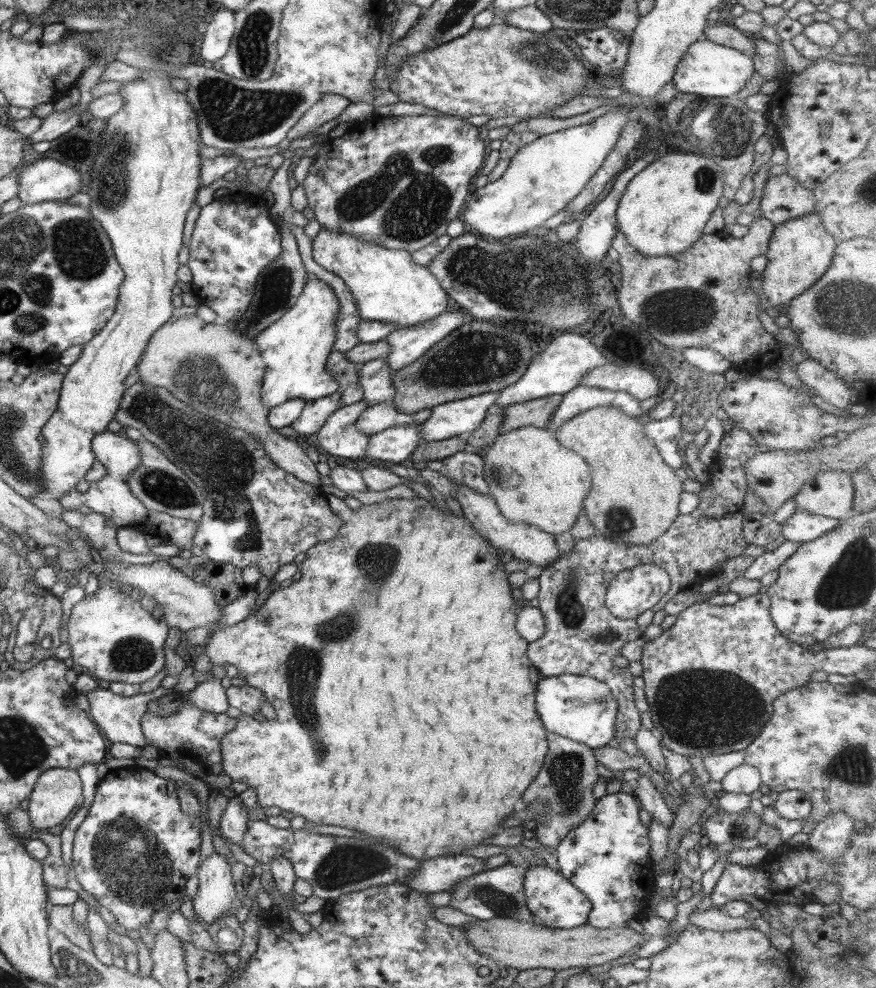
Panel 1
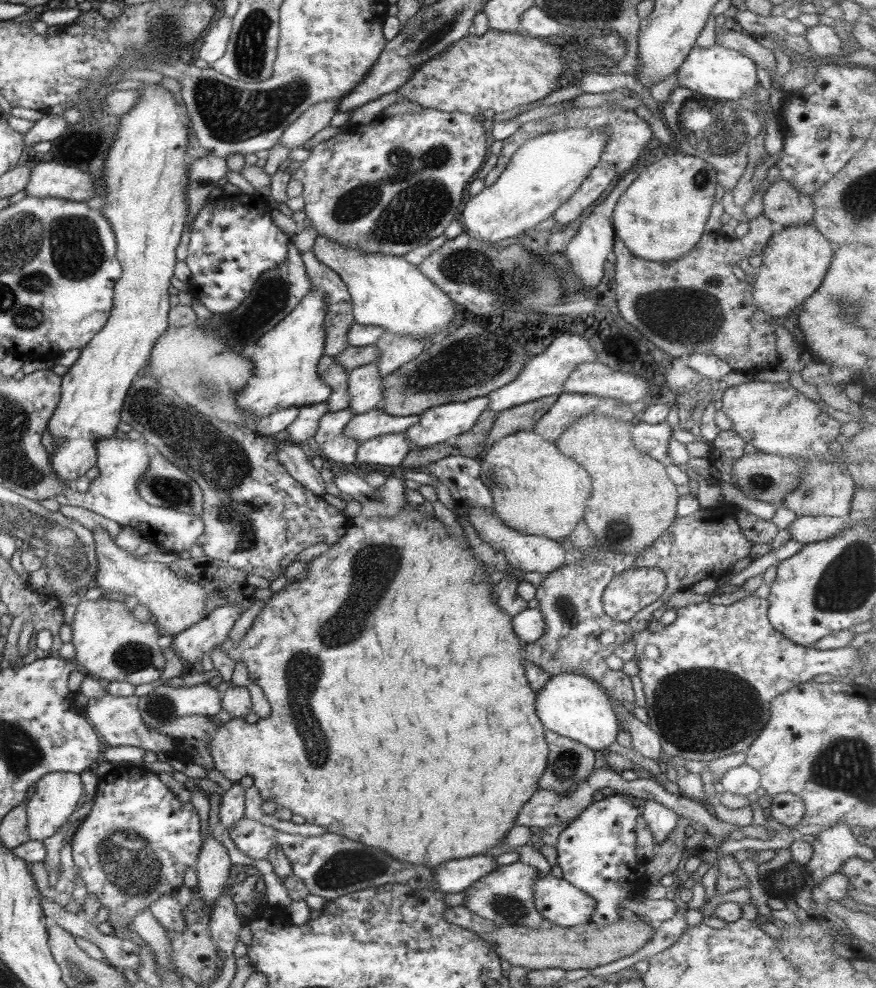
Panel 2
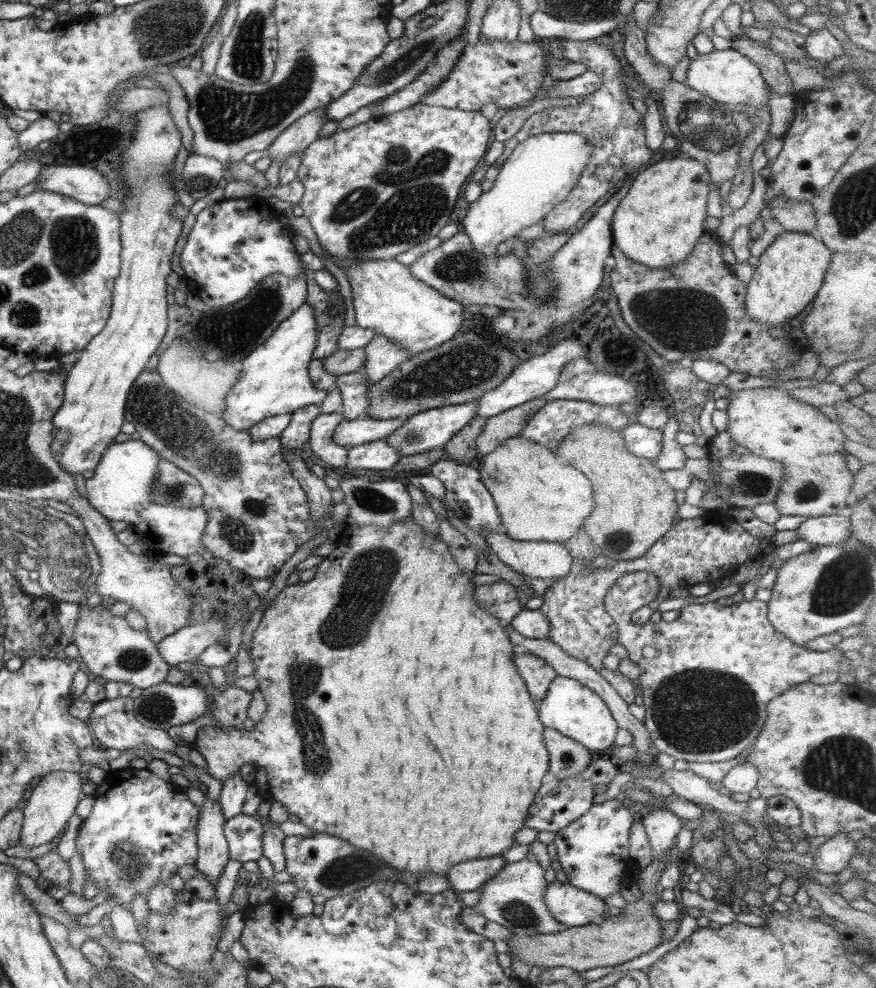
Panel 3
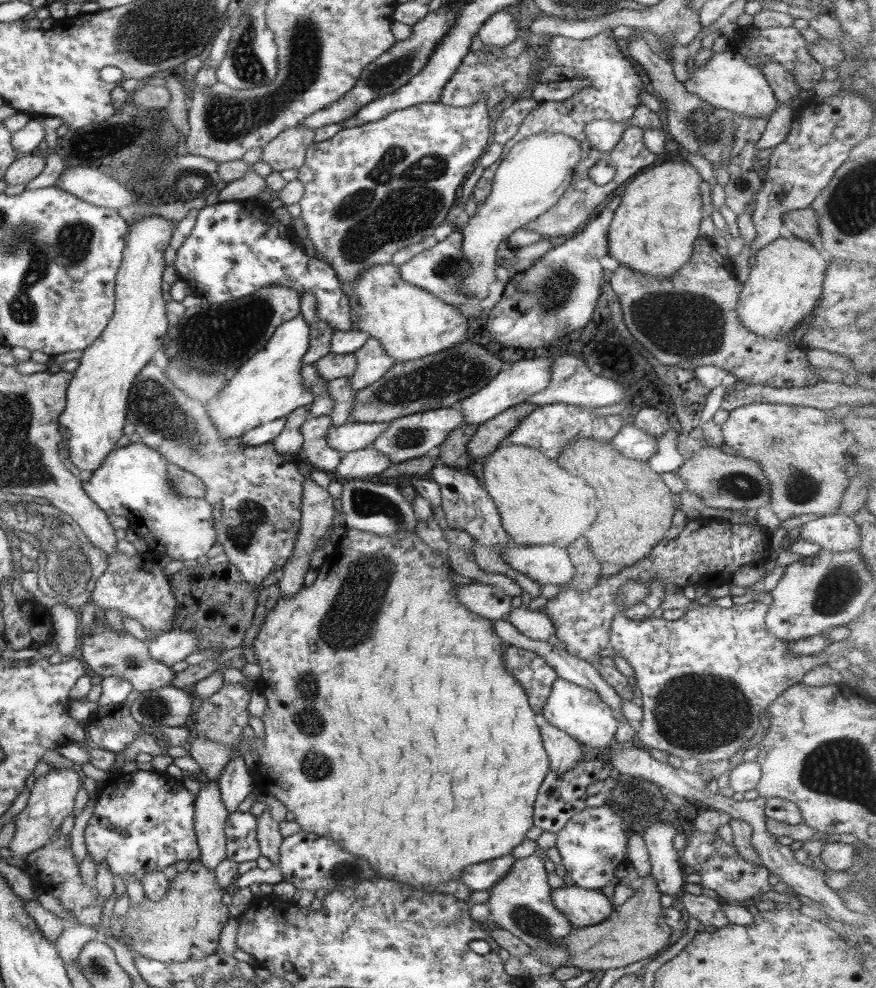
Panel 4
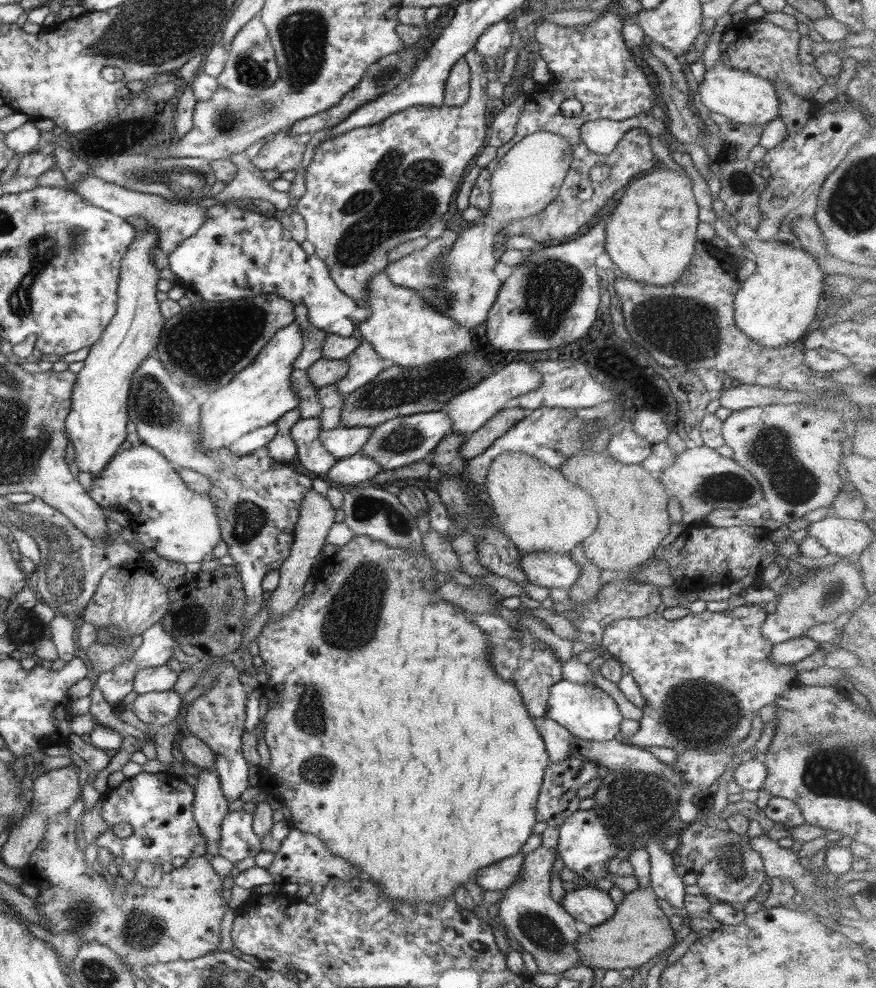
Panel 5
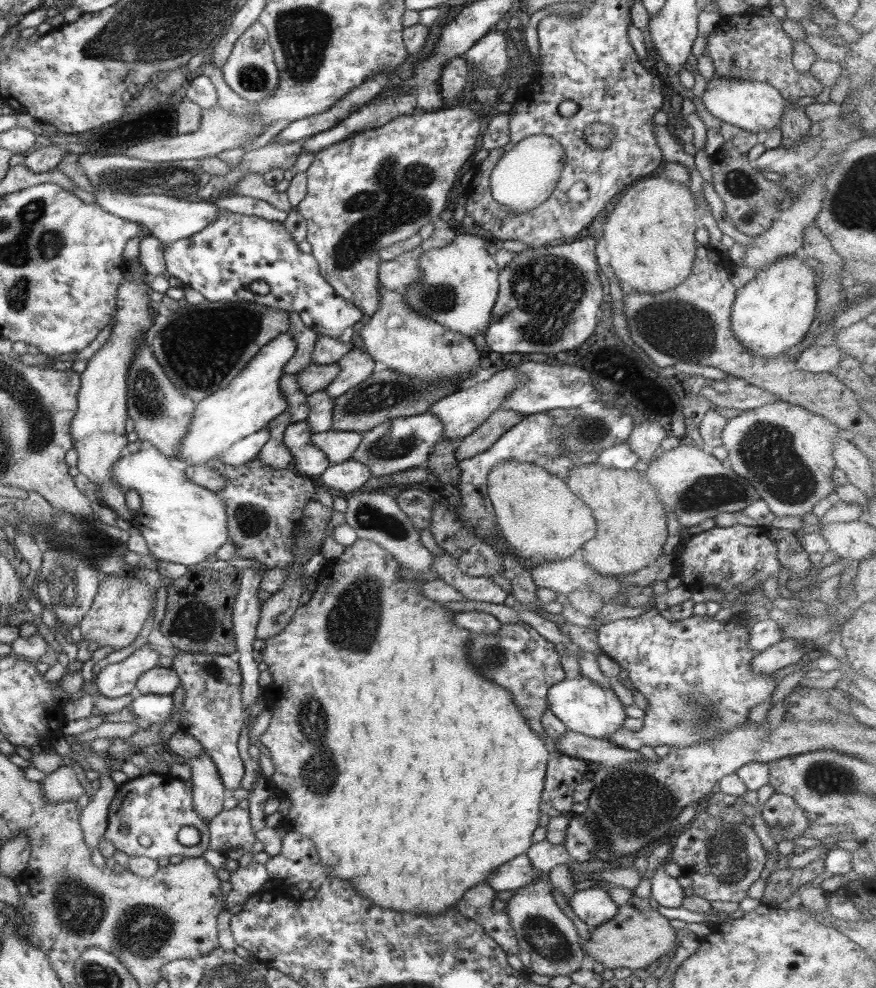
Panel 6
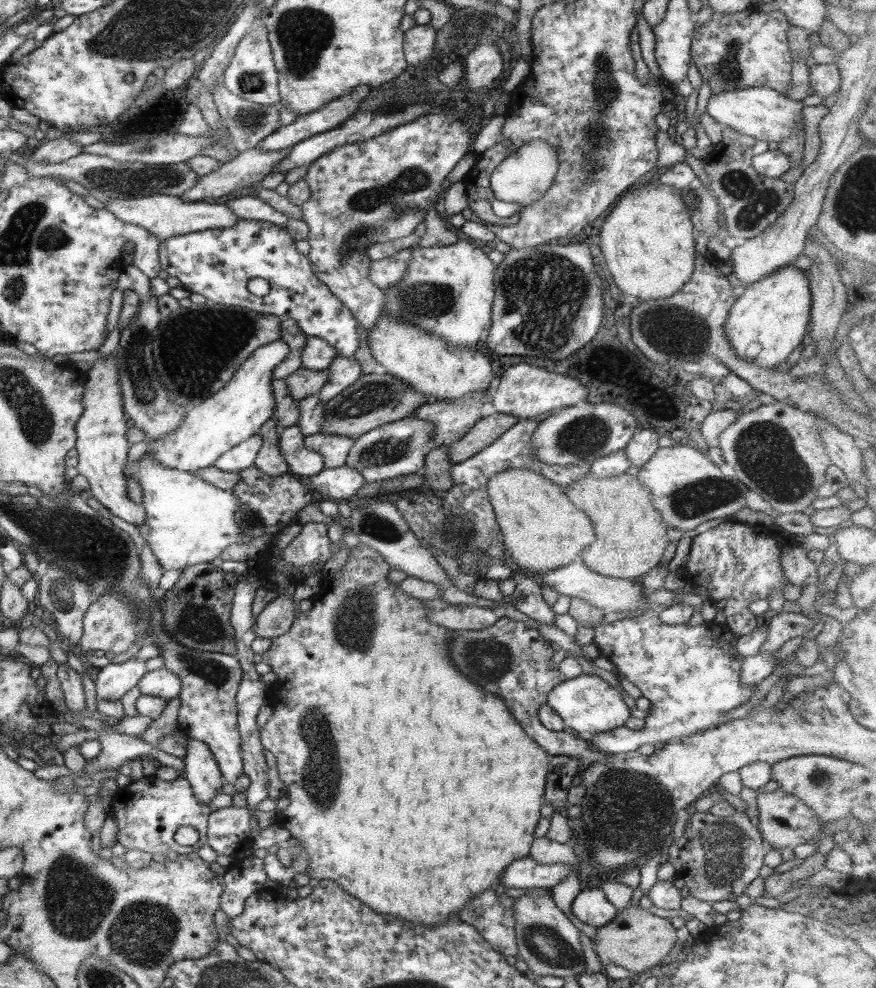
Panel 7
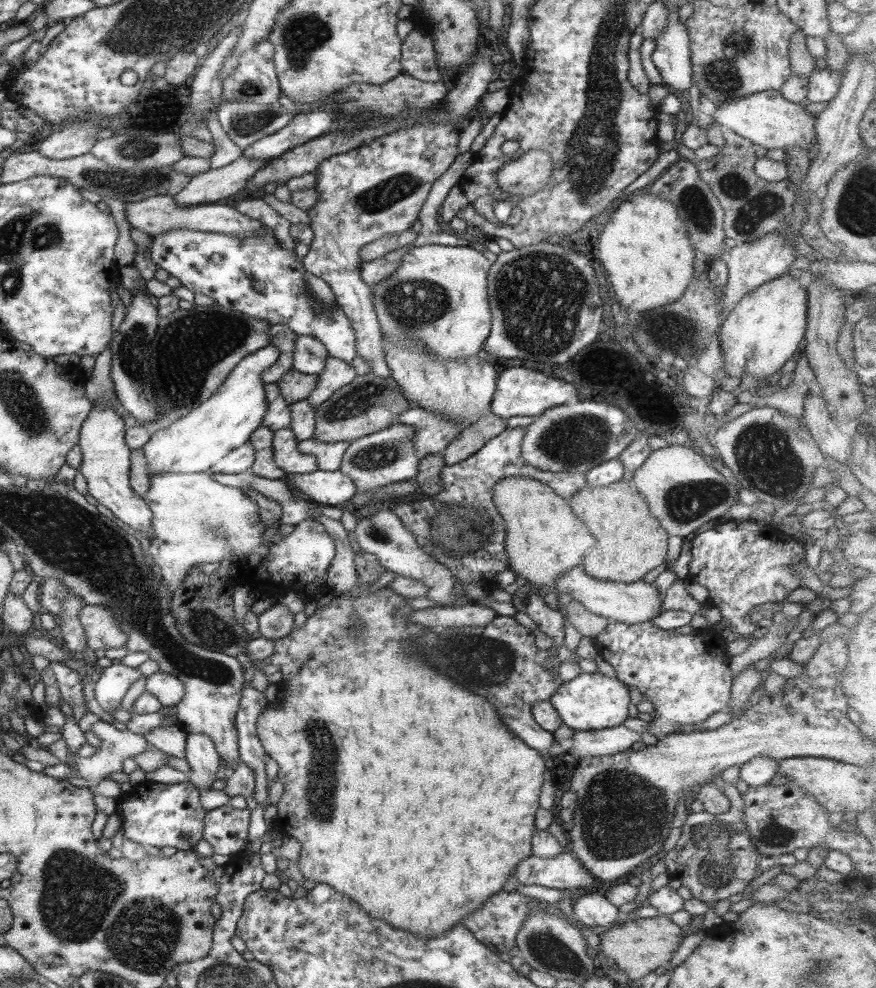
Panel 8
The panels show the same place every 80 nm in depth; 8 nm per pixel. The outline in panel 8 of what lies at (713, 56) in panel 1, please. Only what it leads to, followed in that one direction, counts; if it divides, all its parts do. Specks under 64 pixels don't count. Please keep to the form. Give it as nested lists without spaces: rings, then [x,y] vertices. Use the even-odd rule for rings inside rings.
[[[764,90],[764,92],[728,99],[724,104],[716,107],[713,120],[752,141],[756,146],[763,146],[768,150],[771,148],[786,150],[796,145],[808,153],[808,149],[812,148],[810,143],[817,142],[816,117],[809,114],[800,103],[788,101],[777,90]]]

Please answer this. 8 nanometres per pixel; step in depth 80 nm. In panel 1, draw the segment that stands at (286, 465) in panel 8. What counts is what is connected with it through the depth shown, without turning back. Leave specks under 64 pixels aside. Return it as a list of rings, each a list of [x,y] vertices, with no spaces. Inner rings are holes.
[[[366,401],[341,406],[327,423],[317,432],[320,448],[336,457],[357,460],[366,455],[369,434],[364,434],[355,424],[357,418],[367,409]]]

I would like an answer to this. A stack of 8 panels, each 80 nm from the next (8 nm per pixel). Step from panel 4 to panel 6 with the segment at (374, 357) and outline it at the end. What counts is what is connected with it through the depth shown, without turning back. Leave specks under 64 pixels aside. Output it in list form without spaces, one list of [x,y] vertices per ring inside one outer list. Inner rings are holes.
[[[356,348],[336,363],[341,366],[340,374],[325,389],[332,398],[340,397],[353,386],[370,378],[376,366],[376,361],[367,351]]]

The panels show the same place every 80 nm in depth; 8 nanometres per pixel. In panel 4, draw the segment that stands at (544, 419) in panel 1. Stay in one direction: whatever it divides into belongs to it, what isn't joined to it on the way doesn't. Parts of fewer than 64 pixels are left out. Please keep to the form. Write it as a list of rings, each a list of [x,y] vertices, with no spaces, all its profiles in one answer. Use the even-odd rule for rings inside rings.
[[[520,403],[483,422],[470,439],[466,450],[473,461],[479,461],[496,451],[504,438],[537,407],[537,404]]]

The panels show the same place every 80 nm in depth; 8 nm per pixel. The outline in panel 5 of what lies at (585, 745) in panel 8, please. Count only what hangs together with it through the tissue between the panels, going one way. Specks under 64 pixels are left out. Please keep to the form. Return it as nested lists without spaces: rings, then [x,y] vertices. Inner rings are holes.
[[[745,604],[729,611],[705,610],[690,613],[678,620],[666,620],[657,613],[644,618],[620,618],[612,621],[603,632],[602,647],[615,660],[626,664],[645,700],[644,717],[639,730],[630,735],[618,734],[617,740],[646,749],[648,746],[672,748],[677,754],[685,750],[720,750],[744,741],[752,730],[752,719],[761,708],[771,706],[784,691],[795,685],[799,671],[792,664],[770,662],[772,643],[761,633],[766,611]]]

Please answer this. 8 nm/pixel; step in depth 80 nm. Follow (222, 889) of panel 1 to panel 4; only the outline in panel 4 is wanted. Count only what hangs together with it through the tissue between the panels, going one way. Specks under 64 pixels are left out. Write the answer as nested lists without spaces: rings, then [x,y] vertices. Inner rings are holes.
[[[208,780],[200,787],[200,793],[195,798],[194,830],[200,849],[199,861],[210,870],[215,870],[220,861],[226,859],[225,824],[228,818],[228,809],[220,797],[217,782]]]

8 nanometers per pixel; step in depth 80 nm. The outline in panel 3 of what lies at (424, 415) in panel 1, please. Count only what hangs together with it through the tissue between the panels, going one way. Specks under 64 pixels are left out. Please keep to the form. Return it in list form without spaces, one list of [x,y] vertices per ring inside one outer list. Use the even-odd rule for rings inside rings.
[[[360,417],[354,420],[344,419],[336,428],[333,439],[342,446],[352,448],[372,441],[386,439],[405,423],[405,419],[378,419]]]

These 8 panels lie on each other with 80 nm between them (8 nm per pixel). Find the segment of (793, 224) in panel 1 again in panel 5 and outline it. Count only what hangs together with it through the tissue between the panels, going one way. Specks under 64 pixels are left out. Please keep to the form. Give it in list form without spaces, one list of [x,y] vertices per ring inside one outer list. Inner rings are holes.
[[[757,238],[745,242],[757,269],[753,275],[741,282],[734,301],[734,324],[740,332],[747,334],[762,346],[772,347],[792,344],[803,334],[818,312],[818,302],[825,296],[824,278],[816,258],[790,244],[759,241]]]

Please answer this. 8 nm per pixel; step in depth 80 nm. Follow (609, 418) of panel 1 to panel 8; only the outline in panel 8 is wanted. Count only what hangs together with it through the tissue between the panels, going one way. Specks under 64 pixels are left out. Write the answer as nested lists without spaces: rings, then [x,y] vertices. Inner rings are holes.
[[[620,479],[606,486],[586,483],[584,488],[569,498],[569,503],[576,516],[596,538],[594,547],[581,562],[583,569],[594,578],[633,583],[667,558],[668,531],[653,516],[643,494],[628,481]]]

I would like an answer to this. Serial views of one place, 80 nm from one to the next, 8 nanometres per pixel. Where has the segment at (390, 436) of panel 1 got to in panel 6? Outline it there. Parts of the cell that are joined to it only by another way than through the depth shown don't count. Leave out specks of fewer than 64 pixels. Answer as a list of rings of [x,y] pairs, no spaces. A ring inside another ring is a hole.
[[[351,459],[340,464],[331,464],[315,482],[320,482],[320,486],[333,494],[346,496],[360,490],[372,476],[371,470],[365,464]]]

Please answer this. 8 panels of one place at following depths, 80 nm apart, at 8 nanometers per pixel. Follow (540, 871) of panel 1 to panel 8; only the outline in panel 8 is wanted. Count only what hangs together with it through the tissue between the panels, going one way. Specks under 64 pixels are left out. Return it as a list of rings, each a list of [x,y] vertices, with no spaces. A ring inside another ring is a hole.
[[[603,891],[586,892],[573,900],[575,920],[584,927],[612,927],[619,920],[618,907],[614,906],[604,895]]]

